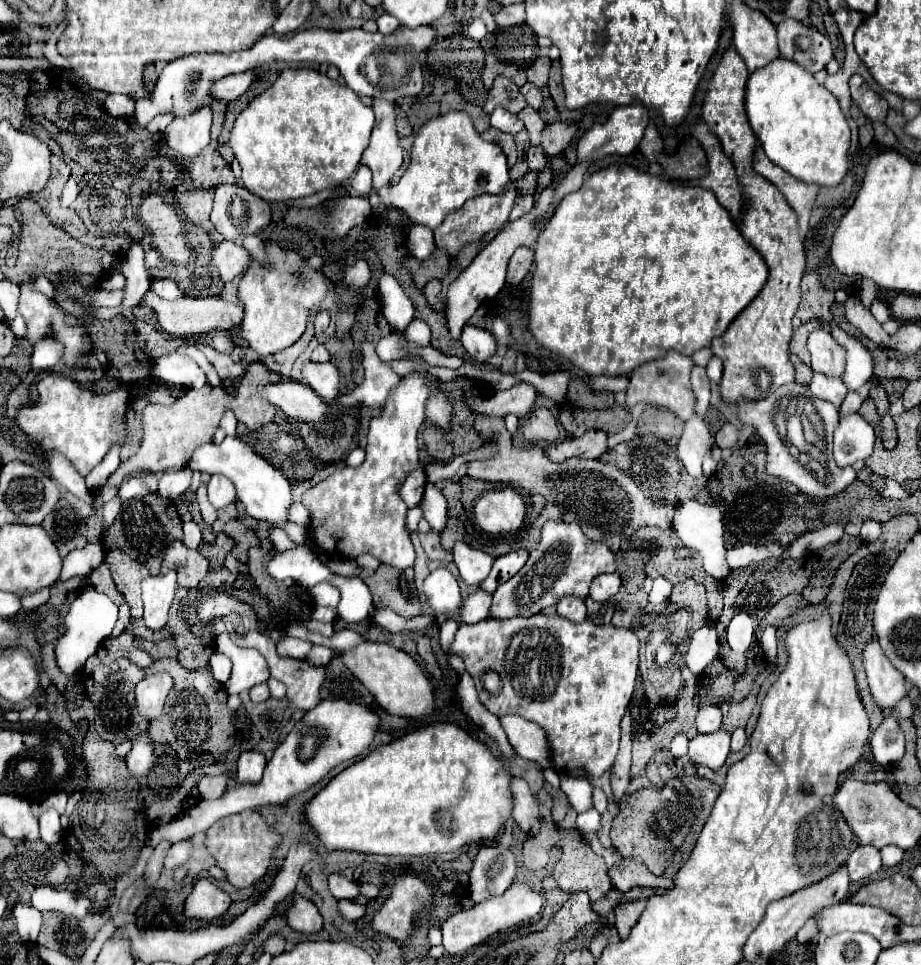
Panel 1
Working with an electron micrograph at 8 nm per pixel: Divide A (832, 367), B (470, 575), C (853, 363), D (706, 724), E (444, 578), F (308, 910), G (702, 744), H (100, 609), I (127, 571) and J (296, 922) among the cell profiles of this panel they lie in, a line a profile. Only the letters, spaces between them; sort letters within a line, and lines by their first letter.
A
B
C
D
E
F J
G
H
I

